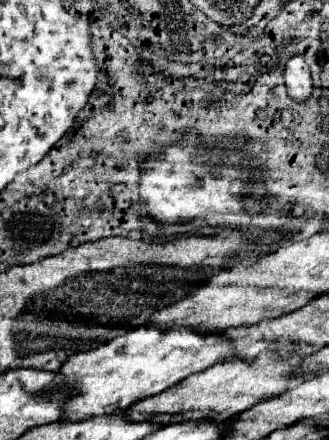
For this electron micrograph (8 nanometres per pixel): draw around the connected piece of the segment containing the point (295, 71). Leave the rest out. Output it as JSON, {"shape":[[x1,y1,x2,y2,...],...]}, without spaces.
{"shape":[[292,55,288,59,286,71,284,71,284,79,286,79,288,95,294,101,304,101,312,93,310,69,308,69,308,65,306,65,306,61,304,61,302,55]]}

